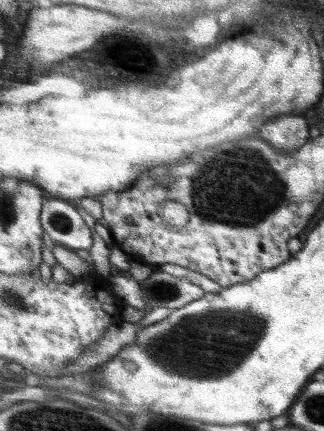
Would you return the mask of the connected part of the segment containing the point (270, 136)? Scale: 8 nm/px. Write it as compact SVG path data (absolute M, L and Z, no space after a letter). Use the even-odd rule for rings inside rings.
M280 115L274 117L256 133L276 149L292 153L308 143L308 125L302 115Z

